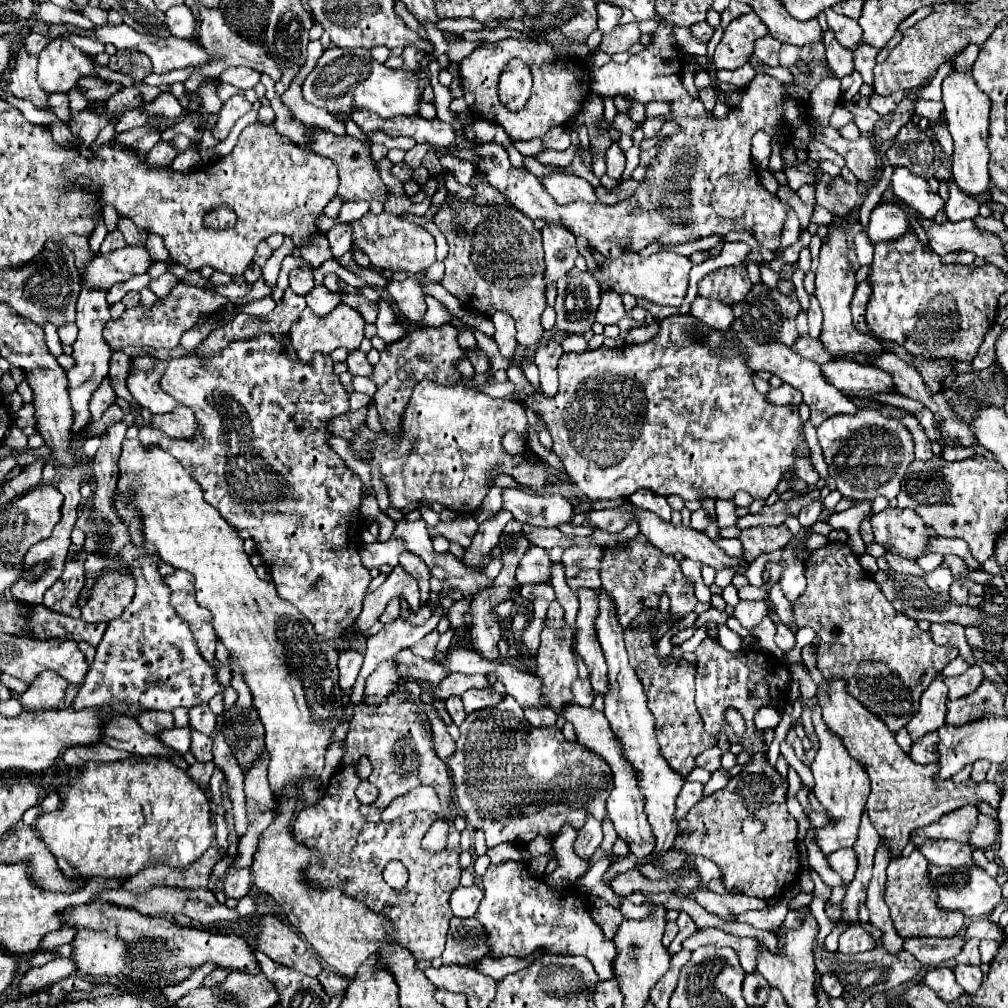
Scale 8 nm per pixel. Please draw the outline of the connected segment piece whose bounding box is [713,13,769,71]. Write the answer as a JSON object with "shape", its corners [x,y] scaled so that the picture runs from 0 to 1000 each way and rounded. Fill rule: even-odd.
{"shape":[[[749,13],[735,15],[719,29],[715,43],[709,49],[707,63],[711,64],[711,68],[723,70],[737,66],[747,55],[749,39],[755,39],[761,33],[761,25]]]}

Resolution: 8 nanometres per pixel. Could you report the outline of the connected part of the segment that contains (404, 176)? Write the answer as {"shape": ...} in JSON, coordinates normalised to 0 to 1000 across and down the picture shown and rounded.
{"shape":[[[401,161],[393,162],[388,168],[389,175],[396,178],[398,181],[408,178],[409,171],[410,169]]]}

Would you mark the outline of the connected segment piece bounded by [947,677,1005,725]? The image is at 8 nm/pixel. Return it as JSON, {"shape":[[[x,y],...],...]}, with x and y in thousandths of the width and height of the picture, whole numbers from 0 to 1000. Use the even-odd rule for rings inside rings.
{"shape":[[[979,672],[975,674],[971,686],[965,686],[963,689],[957,689],[955,693],[941,695],[939,717],[943,717],[943,719],[957,719],[961,715],[973,713],[975,709],[997,709],[995,688]]]}

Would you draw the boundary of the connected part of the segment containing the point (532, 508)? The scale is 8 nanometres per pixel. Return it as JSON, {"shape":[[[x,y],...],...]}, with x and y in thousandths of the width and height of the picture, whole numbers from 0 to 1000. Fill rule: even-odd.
{"shape":[[[501,485],[499,505],[505,507],[511,517],[531,523],[555,523],[559,519],[566,519],[570,511],[568,501],[561,493],[537,493],[523,485]]]}

